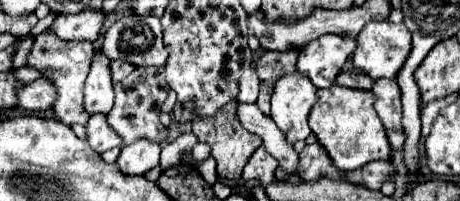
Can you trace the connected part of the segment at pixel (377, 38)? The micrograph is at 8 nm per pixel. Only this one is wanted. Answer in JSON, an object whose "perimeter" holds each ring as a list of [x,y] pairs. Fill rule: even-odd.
{"perimeter":[[[368,22],[364,30],[356,36],[356,50],[352,54],[354,68],[362,70],[370,78],[396,78],[398,70],[406,62],[412,48],[412,36],[404,24],[392,24],[392,22]]]}

